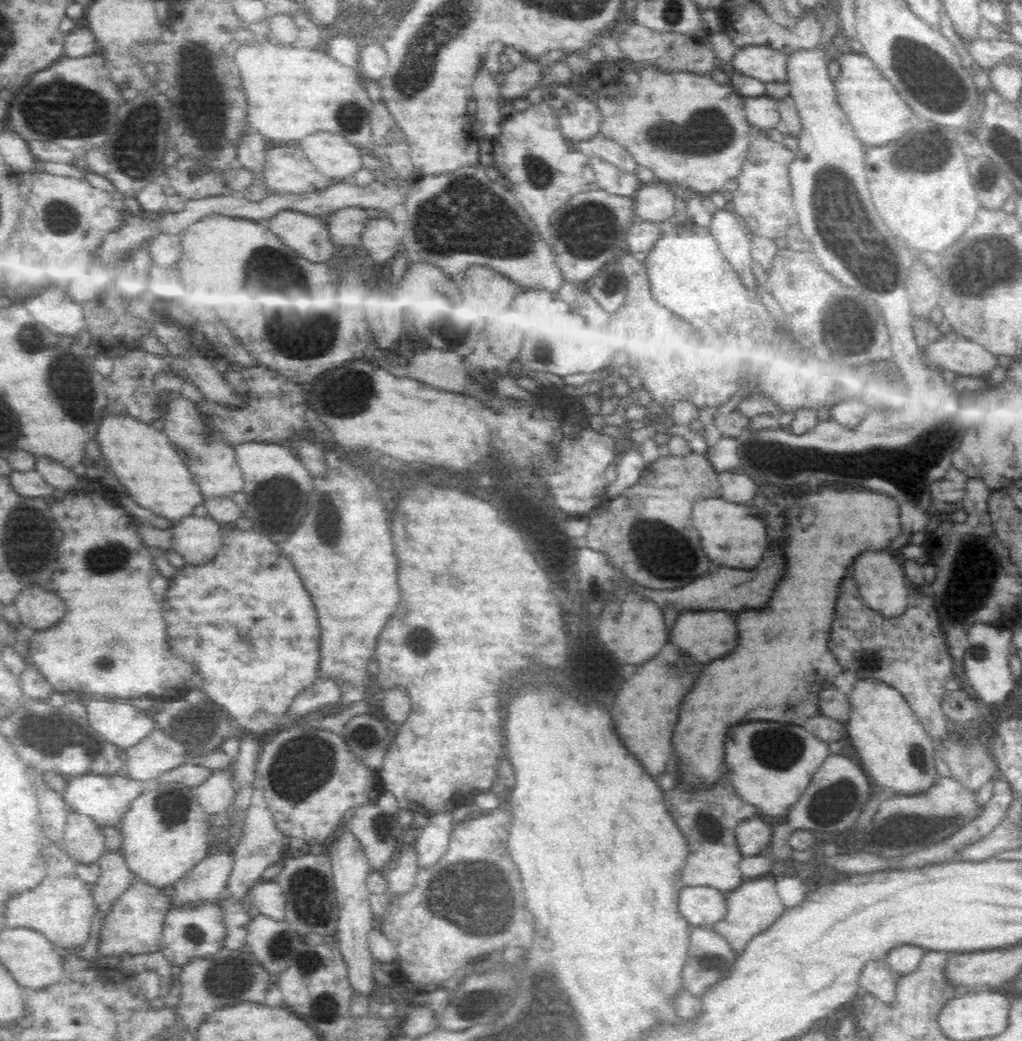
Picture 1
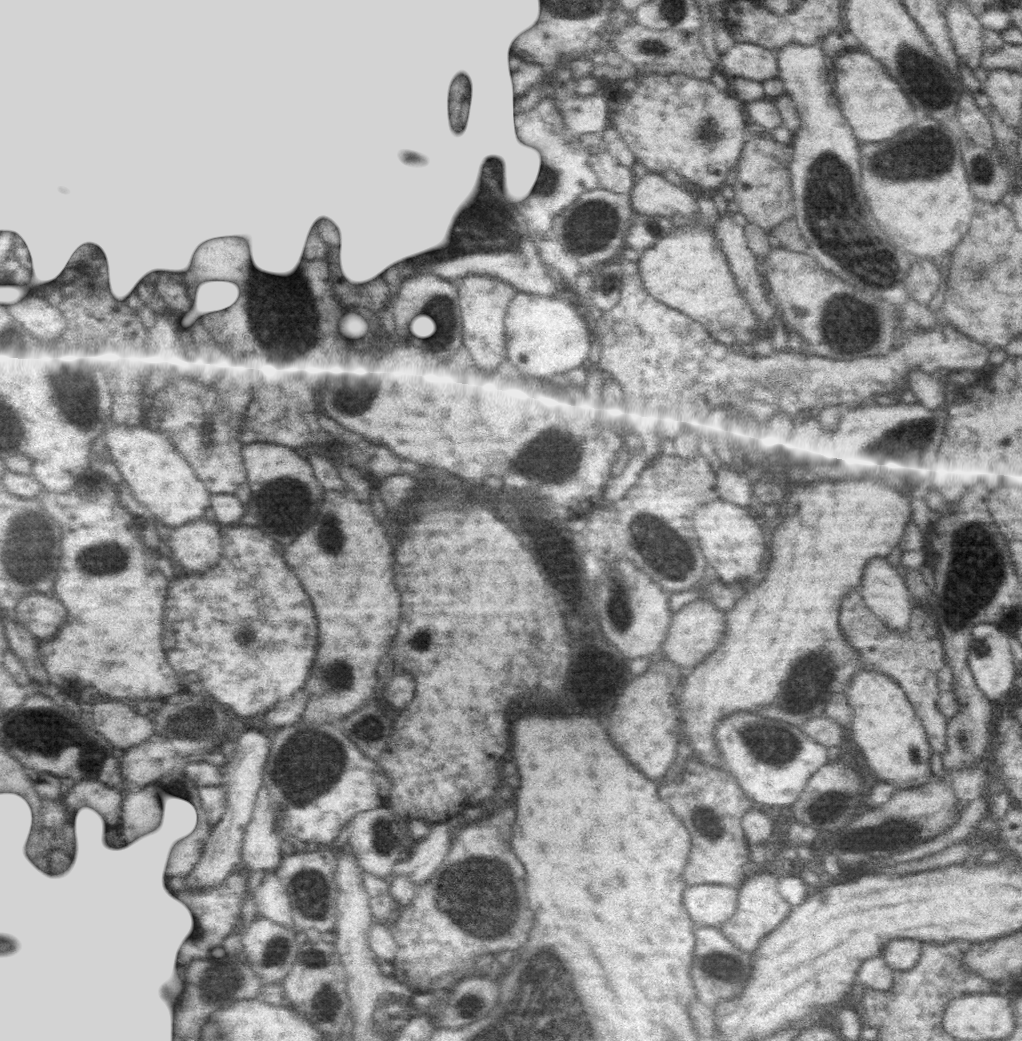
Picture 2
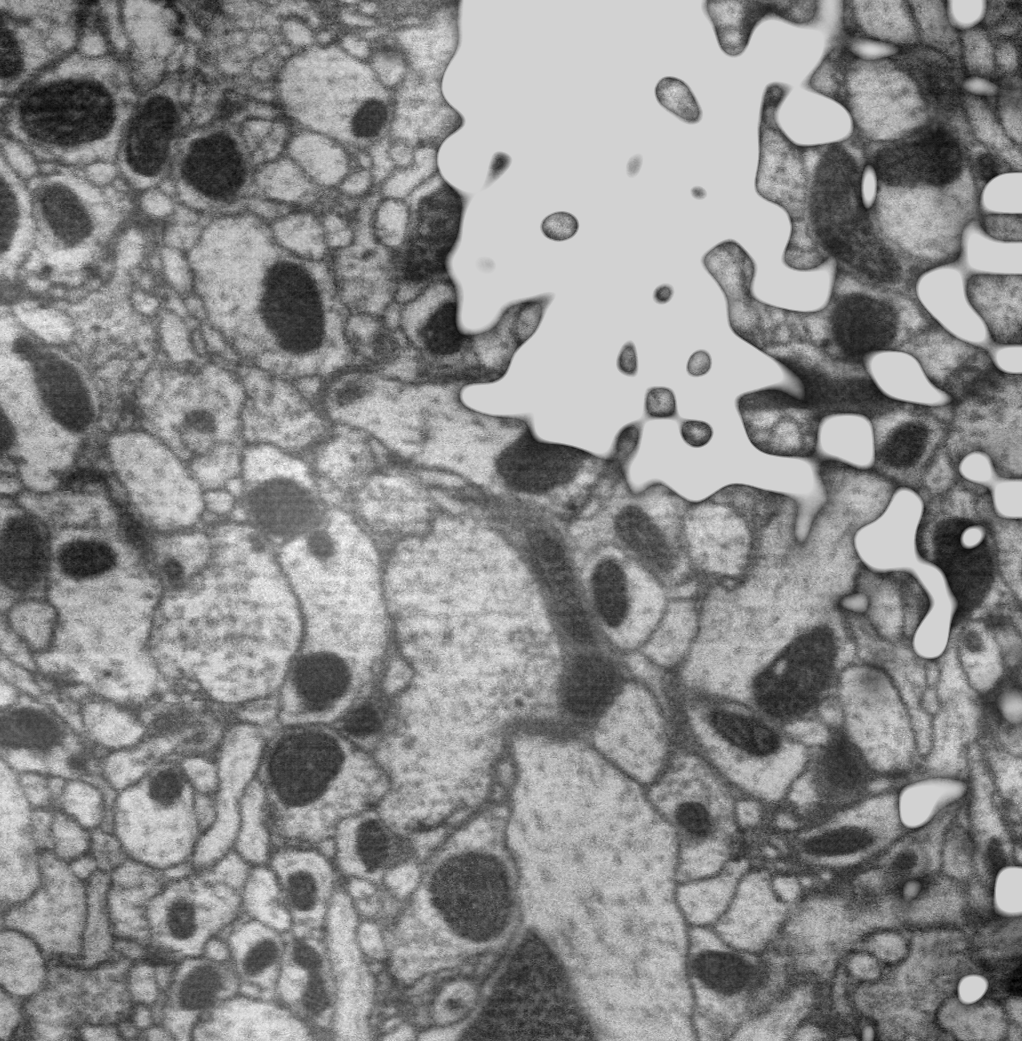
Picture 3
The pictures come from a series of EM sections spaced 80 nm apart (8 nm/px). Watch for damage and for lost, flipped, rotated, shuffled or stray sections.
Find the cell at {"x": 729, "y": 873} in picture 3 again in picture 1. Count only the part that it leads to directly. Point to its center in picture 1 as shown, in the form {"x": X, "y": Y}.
{"x": 699, "y": 906}

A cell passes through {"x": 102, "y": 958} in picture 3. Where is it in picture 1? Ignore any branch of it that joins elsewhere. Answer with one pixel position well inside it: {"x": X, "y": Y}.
{"x": 115, "y": 878}

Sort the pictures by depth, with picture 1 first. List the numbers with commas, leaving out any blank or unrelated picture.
1, 2, 3

